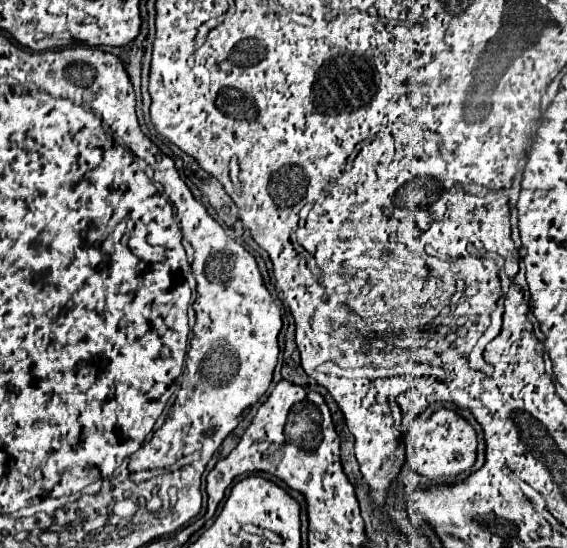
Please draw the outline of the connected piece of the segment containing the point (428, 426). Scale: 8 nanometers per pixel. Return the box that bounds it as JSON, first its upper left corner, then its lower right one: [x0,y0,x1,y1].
[406,409,476,481]

